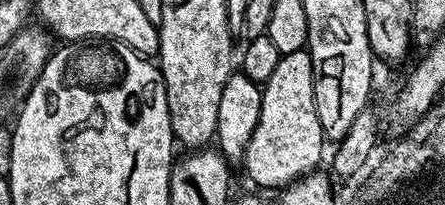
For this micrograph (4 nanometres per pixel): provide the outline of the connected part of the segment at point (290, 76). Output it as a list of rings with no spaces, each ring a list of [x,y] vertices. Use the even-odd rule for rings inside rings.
[[[304,49],[297,53],[289,53],[288,55],[280,55],[277,61],[277,69],[273,69],[273,77],[269,77],[267,83],[262,84],[263,100],[261,101],[260,117],[257,119],[257,127],[253,130],[253,135],[248,141],[248,147],[244,151],[244,157],[241,162],[242,169],[247,170],[247,175],[259,187],[279,187],[286,188],[288,185],[295,183],[306,175],[312,174],[316,170],[315,167],[319,163],[319,158],[323,155],[323,143],[325,144],[325,136],[321,129],[321,121],[317,121],[317,105],[315,104],[315,82],[313,81],[313,61],[311,60],[310,50]]]

